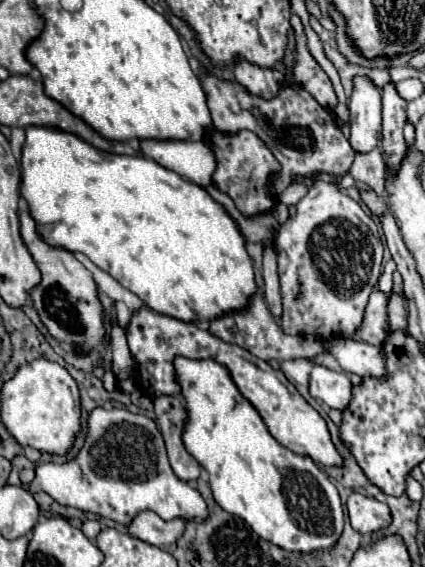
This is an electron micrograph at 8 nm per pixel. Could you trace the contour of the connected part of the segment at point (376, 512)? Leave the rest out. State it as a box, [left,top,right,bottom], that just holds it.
[347,491,391,535]

